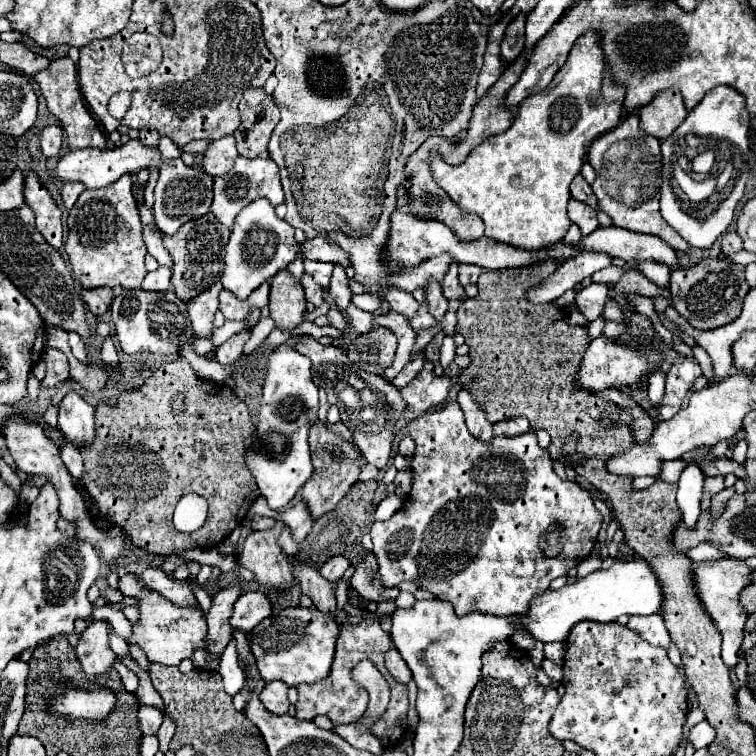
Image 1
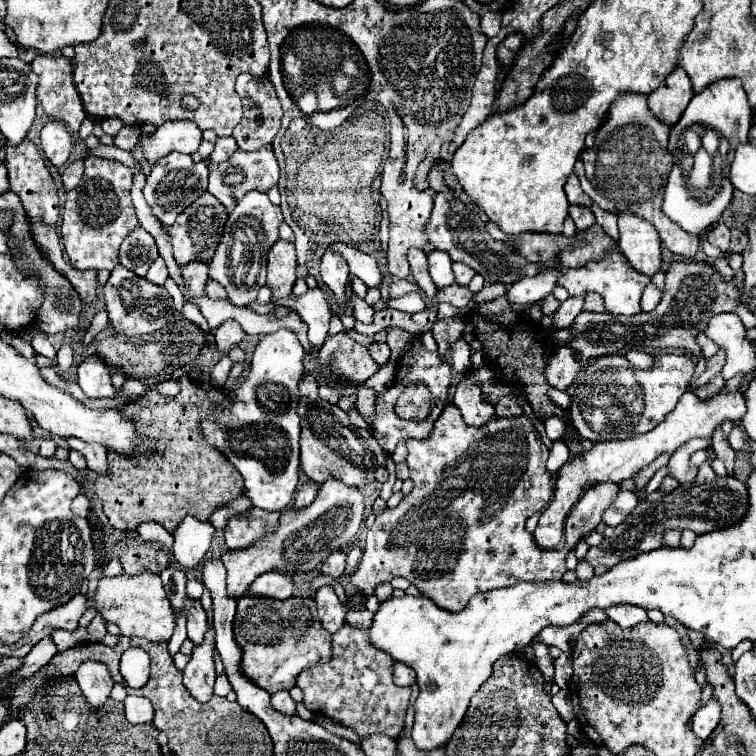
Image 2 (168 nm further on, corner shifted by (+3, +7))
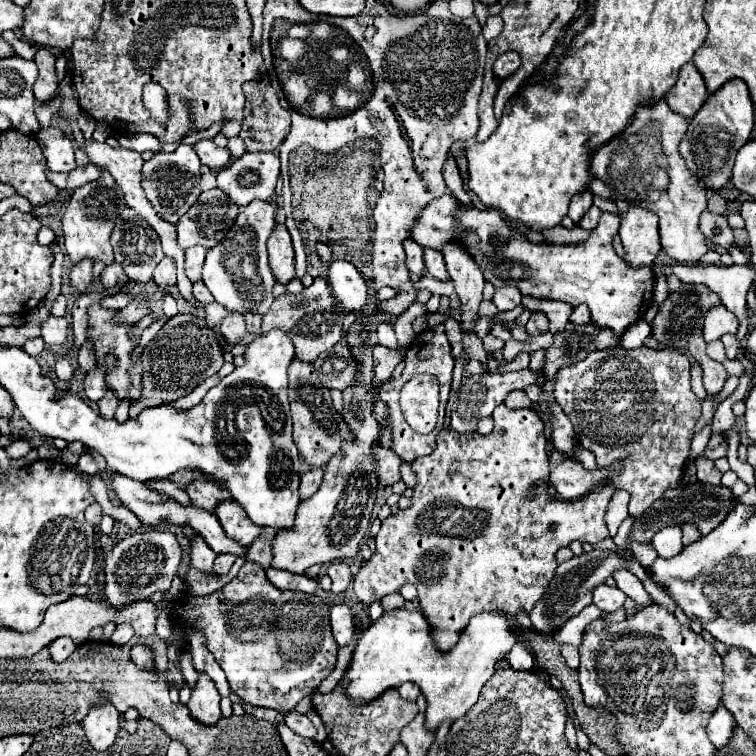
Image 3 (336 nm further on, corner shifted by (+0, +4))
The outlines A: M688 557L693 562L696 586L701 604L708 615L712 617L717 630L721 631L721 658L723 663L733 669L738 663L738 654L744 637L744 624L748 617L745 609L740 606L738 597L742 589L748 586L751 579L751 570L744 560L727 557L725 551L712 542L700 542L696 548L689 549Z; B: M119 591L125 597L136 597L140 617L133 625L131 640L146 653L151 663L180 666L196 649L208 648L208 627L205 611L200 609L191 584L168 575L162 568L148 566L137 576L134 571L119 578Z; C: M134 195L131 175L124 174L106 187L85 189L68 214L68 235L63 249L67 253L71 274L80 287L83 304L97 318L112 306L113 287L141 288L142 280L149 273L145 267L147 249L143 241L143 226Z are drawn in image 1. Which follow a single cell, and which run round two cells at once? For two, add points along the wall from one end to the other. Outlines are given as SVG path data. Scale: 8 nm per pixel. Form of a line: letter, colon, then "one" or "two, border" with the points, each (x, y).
A: two, border (726, 557), (709, 560), (693, 562)
B: two, border (137, 576), (138, 581), (144, 586), (161, 593), (177, 605), (197, 606)
C: two, border (112, 288), (100, 286), (80, 289)

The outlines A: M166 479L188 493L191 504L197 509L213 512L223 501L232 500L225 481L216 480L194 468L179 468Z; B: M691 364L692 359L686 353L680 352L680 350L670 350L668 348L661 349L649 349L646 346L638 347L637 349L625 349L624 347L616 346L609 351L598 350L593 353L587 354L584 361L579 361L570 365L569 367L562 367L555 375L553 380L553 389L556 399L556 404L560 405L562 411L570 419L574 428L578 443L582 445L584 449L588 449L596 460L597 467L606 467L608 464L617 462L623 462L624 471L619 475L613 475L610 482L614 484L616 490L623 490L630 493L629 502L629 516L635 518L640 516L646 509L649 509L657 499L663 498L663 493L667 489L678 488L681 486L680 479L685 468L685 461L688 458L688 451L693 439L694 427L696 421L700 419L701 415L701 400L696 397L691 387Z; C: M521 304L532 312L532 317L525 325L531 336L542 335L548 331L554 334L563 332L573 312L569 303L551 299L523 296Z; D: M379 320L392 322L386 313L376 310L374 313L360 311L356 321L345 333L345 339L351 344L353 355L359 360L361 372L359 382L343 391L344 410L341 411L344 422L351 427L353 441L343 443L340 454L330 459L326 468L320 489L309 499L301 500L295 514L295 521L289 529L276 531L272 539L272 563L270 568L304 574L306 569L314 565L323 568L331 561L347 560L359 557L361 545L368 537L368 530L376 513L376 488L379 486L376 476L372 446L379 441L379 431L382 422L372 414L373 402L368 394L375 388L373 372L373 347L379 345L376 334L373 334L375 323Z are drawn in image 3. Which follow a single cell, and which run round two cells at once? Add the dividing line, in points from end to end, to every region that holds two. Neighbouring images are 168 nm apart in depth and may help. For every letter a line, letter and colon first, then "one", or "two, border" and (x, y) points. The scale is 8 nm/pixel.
A: two, border (226, 489), (219, 487), (210, 480), (196, 479), (186, 488), (186, 491)
B: one
C: two, border (532, 312), (539, 310), (546, 316), (549, 330)
D: one

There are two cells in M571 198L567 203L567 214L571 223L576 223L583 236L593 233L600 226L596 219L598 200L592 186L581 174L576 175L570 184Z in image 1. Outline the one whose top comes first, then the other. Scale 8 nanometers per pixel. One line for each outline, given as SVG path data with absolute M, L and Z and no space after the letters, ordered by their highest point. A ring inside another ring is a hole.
M581 174L576 175L574 180L572 180L570 184L570 194L571 198L588 203L594 210L598 209L598 200L592 190L592 186L590 186L590 183L587 183Z
M570 198L567 203L567 214L571 223L576 223L582 230L583 236L593 233L600 226L596 219L596 212L588 203Z

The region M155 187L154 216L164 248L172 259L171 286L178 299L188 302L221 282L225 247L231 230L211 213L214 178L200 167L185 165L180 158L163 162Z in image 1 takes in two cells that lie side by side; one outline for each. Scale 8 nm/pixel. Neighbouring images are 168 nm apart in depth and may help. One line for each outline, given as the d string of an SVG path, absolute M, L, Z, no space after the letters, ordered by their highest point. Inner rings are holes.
M180 158L166 160L159 167L159 179L157 181L155 187L156 202L153 210L156 227L161 234L176 234L178 229L188 221L199 219L199 217L211 212L214 178L204 173L200 167L189 167Z
M208 212L203 217L182 225L176 234L161 234L164 248L172 259L171 286L178 299L188 302L213 284L221 282L225 267L225 247L230 233L229 227L223 226L213 213Z

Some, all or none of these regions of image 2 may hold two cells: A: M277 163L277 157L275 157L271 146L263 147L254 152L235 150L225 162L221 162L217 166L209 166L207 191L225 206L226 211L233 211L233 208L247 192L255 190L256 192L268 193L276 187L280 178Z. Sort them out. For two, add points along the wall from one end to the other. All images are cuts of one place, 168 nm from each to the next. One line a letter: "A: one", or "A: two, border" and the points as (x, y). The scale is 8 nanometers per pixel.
A: one

